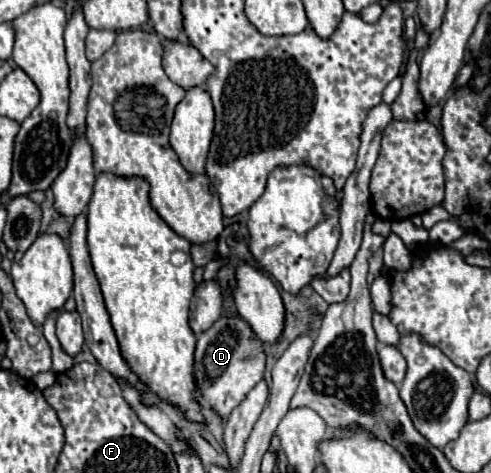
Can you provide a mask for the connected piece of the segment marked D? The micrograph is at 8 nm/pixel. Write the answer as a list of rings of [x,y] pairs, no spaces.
[[[221,315],[205,333],[197,339],[195,349],[195,375],[197,375],[197,397],[217,409],[219,415],[227,417],[245,399],[257,381],[265,373],[267,349],[261,339],[255,337],[251,325],[241,315]]]

